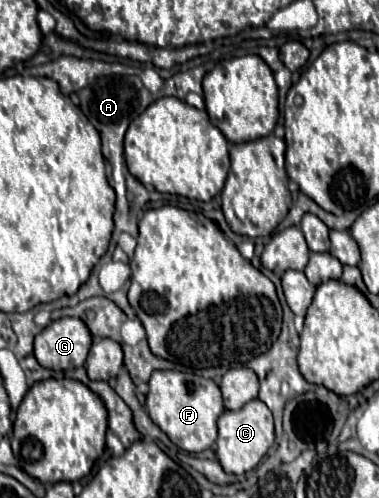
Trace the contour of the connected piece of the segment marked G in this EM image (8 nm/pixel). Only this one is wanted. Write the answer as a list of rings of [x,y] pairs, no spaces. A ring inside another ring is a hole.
[[[60,318],[48,324],[34,340],[34,356],[40,366],[66,372],[68,368],[84,368],[90,350],[90,332],[80,318]]]

